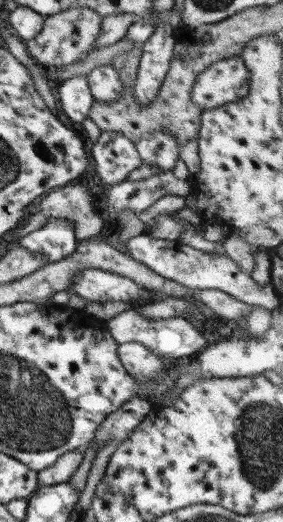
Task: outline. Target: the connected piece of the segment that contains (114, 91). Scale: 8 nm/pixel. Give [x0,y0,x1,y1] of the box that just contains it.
[85,65,124,102]

